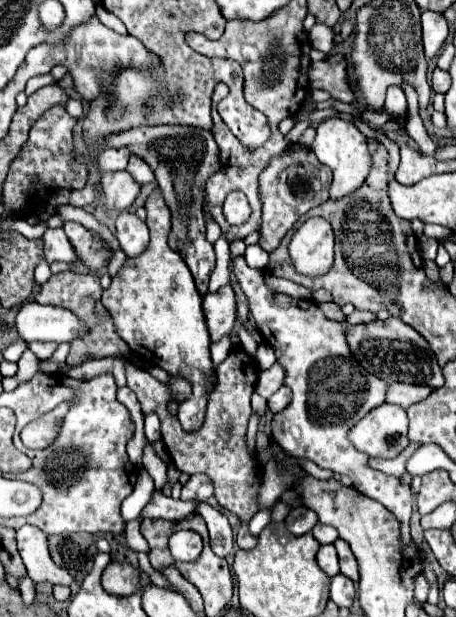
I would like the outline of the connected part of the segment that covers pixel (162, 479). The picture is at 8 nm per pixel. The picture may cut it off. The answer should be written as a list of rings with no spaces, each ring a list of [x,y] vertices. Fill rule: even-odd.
[[[147,444],[147,448],[145,448],[143,466],[147,468],[147,472],[151,474],[151,478],[155,480],[157,490],[163,490],[163,486],[169,484],[169,478],[167,478],[167,464],[153,452],[151,444]]]

